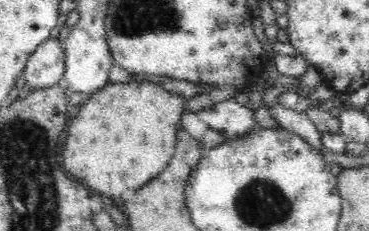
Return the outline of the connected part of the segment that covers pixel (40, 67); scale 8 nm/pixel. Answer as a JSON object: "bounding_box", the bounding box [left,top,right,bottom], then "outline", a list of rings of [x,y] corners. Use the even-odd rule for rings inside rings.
{"bounding_box":[21,37,65,90],"outline":[[[49,37],[42,42],[27,61],[25,71],[21,75],[21,82],[25,82],[32,90],[51,88],[61,84],[65,76],[64,47],[57,38]]]}

